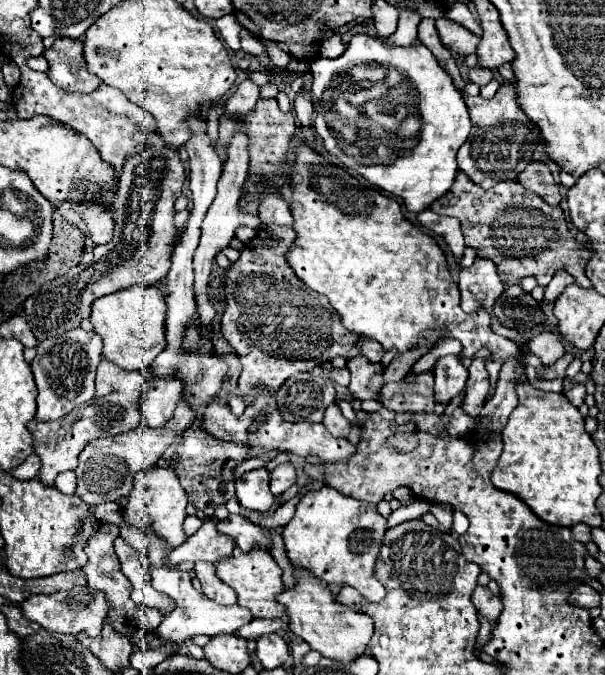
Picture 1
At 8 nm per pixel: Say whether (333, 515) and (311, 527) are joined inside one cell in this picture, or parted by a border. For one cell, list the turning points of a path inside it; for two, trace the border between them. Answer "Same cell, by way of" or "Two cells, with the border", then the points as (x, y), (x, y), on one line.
Same cell, by way of (322, 523)

